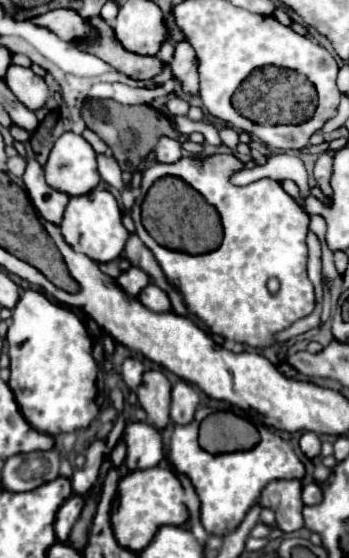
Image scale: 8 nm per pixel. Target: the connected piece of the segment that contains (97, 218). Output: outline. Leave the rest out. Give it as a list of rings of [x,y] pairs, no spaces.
[[[94,188],[88,194],[82,196],[72,196],[64,220],[60,222],[60,230],[64,240],[76,250],[92,258],[94,262],[110,262],[118,258],[124,250],[124,244],[128,240],[128,230],[122,224],[122,212],[116,202],[116,198],[106,190],[106,188]]]

